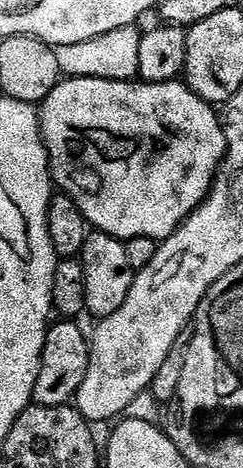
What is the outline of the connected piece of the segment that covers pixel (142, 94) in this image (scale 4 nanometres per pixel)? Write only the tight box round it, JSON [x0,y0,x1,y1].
[40,78,226,240]

